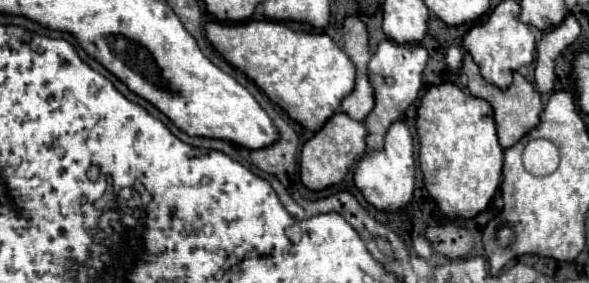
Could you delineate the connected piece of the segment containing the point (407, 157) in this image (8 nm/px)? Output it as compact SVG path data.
M396 120L396 122L392 122L392 126L386 134L384 148L366 152L358 160L358 166L354 172L354 184L364 194L364 198L370 204L374 204L378 210L400 210L400 208L408 206L412 200L414 178L416 178L416 166L414 166L412 134L404 120Z

